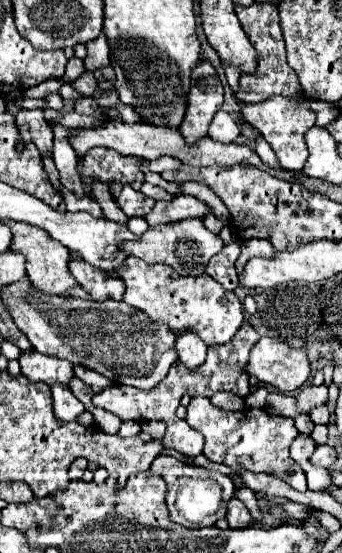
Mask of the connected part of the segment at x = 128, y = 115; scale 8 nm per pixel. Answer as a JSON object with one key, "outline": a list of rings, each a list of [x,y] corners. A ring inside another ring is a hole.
{"outline":[[[121,104],[121,106],[119,106],[119,112],[121,112],[123,122],[129,122],[129,124],[139,124],[139,122],[145,122],[145,120],[139,116],[139,112],[137,112],[135,108],[127,106],[127,104]]]}

